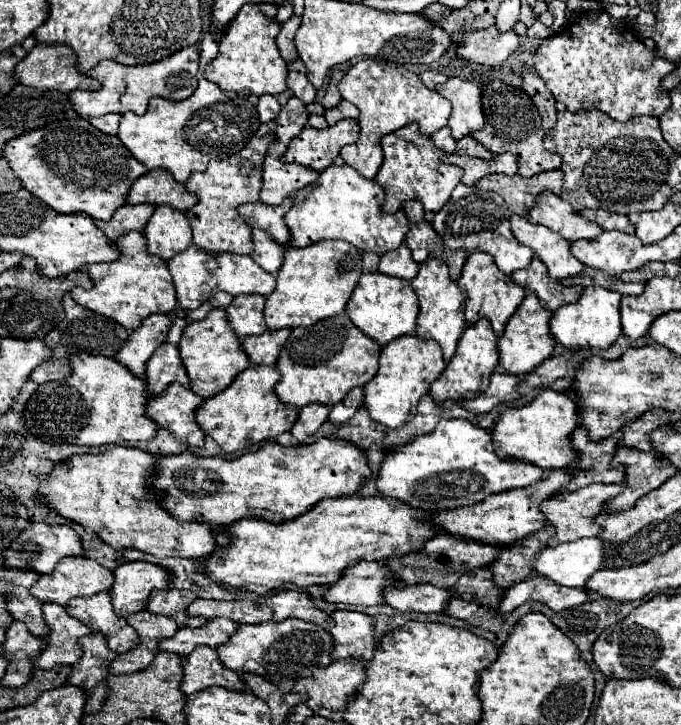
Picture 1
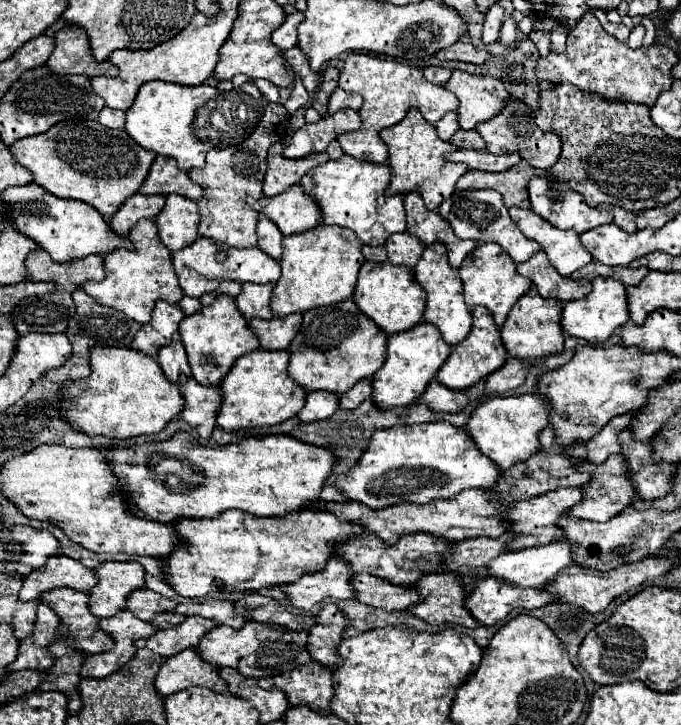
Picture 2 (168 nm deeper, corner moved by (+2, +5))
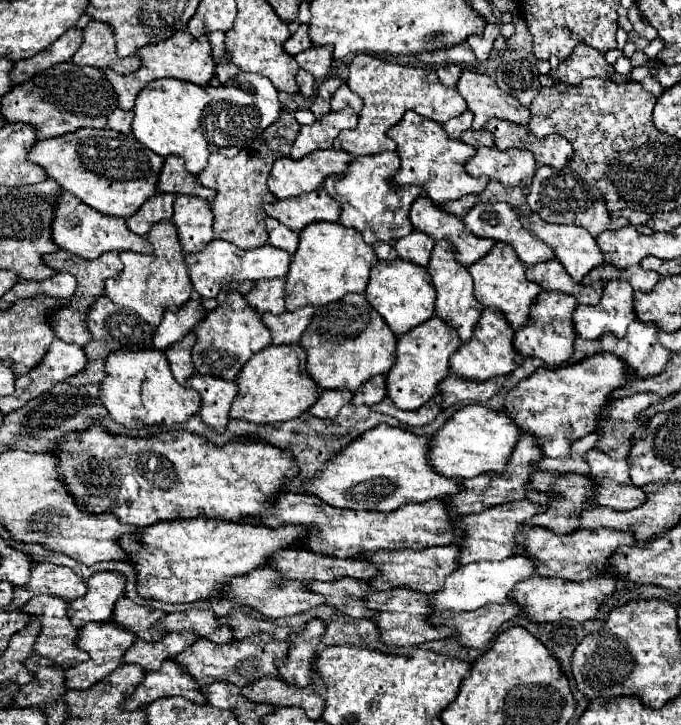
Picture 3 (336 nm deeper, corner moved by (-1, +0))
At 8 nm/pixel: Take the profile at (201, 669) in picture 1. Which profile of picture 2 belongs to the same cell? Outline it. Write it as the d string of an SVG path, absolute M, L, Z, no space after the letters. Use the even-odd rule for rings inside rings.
M186 649L166 659L154 679L156 691L164 697L176 691L184 691L192 685L200 685L216 693L226 693L226 685L218 681L218 669L210 663L200 661L194 649Z

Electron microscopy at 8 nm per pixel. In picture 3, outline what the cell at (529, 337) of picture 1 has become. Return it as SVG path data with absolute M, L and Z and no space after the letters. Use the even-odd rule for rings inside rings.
M543 290L537 296L537 300L531 304L531 316L527 324L515 332L515 338L513 338L515 350L521 356L541 358L547 366L563 366L573 356L573 340L577 336L571 320L575 306L577 306L577 300L573 296Z

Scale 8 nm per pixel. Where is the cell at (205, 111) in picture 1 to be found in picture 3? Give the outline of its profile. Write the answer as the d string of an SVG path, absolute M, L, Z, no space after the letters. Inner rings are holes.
M239 74L239 86L195 86L183 82L179 88L181 100L191 112L177 112L177 84L173 96L173 80L155 80L139 92L135 100L133 134L149 150L159 156L177 154L185 160L191 174L199 174L207 166L211 152L225 156L237 156L245 150L267 126L271 126L281 112L277 90L273 84L259 74Z

